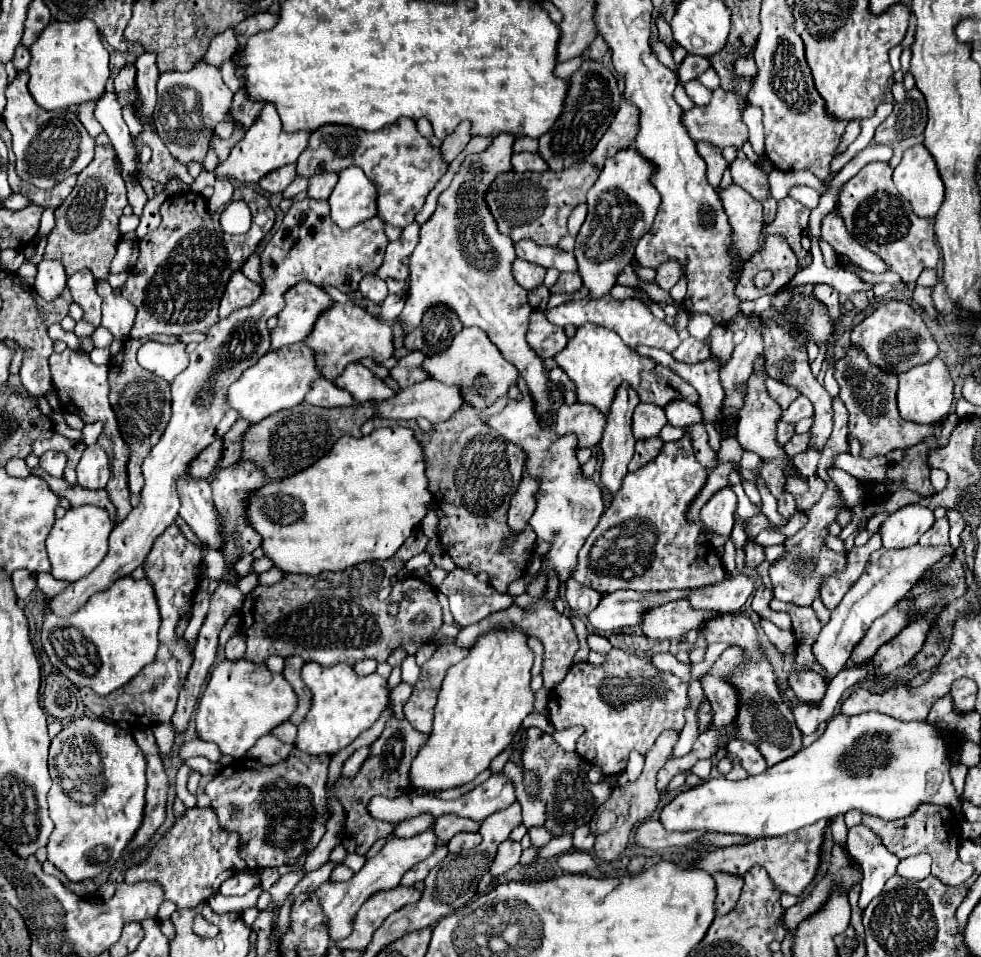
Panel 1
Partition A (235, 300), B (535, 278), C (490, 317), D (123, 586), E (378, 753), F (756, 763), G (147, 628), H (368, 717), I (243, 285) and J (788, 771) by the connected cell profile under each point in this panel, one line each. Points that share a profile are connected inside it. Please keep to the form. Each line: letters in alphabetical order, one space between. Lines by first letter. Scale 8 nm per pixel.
A I
B
C
D G
E
F
H
J

